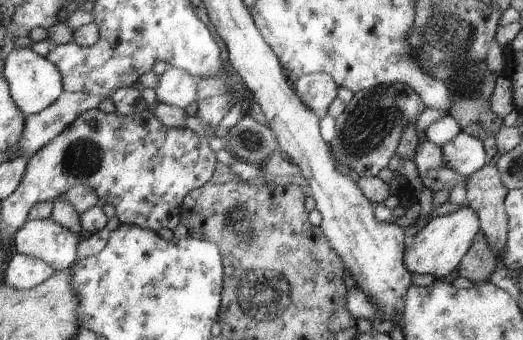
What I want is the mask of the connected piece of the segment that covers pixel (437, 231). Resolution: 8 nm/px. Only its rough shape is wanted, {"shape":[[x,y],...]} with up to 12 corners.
{"shape":[[469,206],[434,217],[403,257],[412,274],[441,280],[480,232]]}

